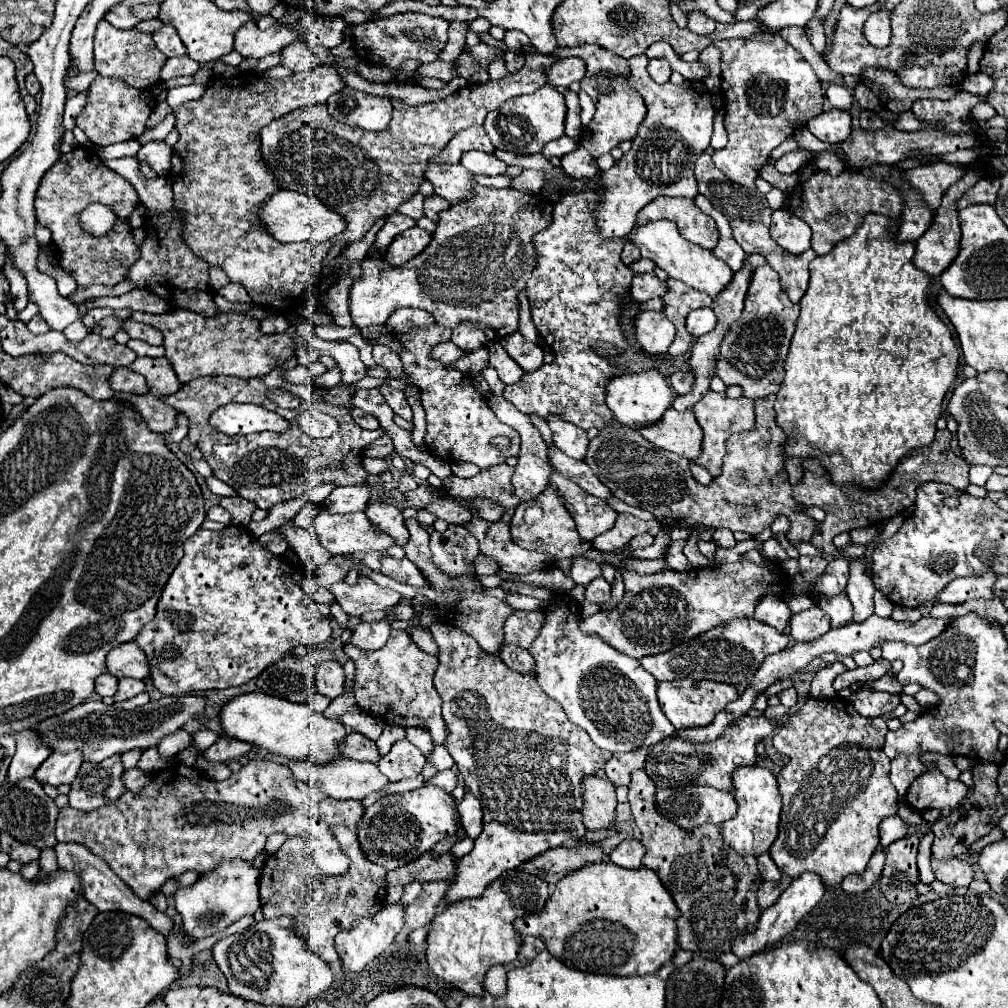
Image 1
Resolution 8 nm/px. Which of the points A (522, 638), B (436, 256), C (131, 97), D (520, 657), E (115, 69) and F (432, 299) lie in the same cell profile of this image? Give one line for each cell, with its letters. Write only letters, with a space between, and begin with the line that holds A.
A
B F
C
D
E

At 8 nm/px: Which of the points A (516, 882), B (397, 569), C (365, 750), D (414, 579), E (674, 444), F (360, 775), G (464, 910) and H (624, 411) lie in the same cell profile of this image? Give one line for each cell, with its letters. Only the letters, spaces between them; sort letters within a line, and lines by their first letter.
A G
B D
C
E
F
H

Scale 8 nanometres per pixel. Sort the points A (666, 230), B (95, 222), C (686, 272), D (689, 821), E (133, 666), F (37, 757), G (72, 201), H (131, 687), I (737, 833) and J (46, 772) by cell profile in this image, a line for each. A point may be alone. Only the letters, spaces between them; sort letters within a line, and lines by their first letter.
A C
B
D
E
F
G
H
I
J

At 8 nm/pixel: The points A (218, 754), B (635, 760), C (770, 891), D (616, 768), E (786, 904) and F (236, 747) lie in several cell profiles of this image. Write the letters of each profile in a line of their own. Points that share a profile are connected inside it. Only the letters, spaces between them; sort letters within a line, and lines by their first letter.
A F
B D
C
E

